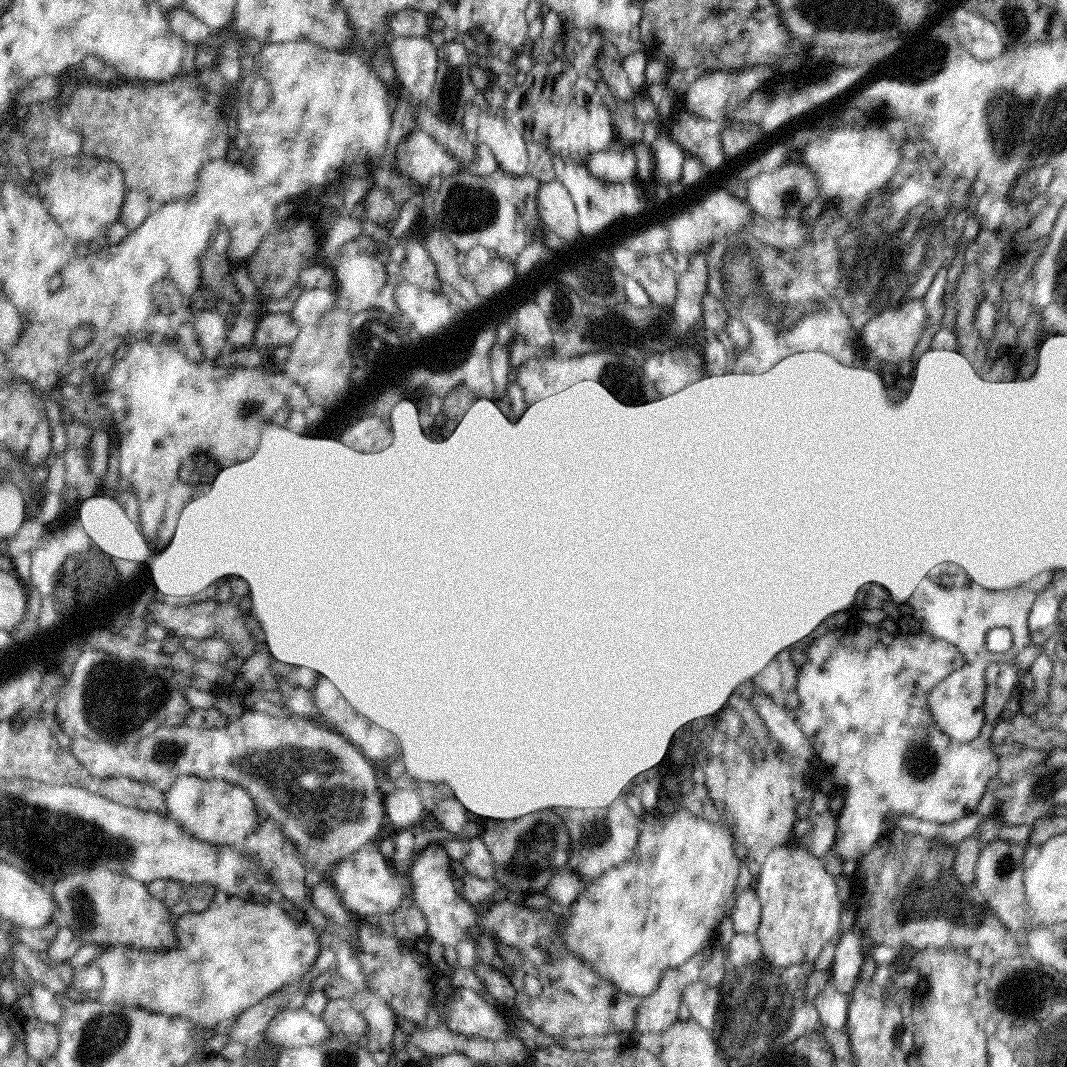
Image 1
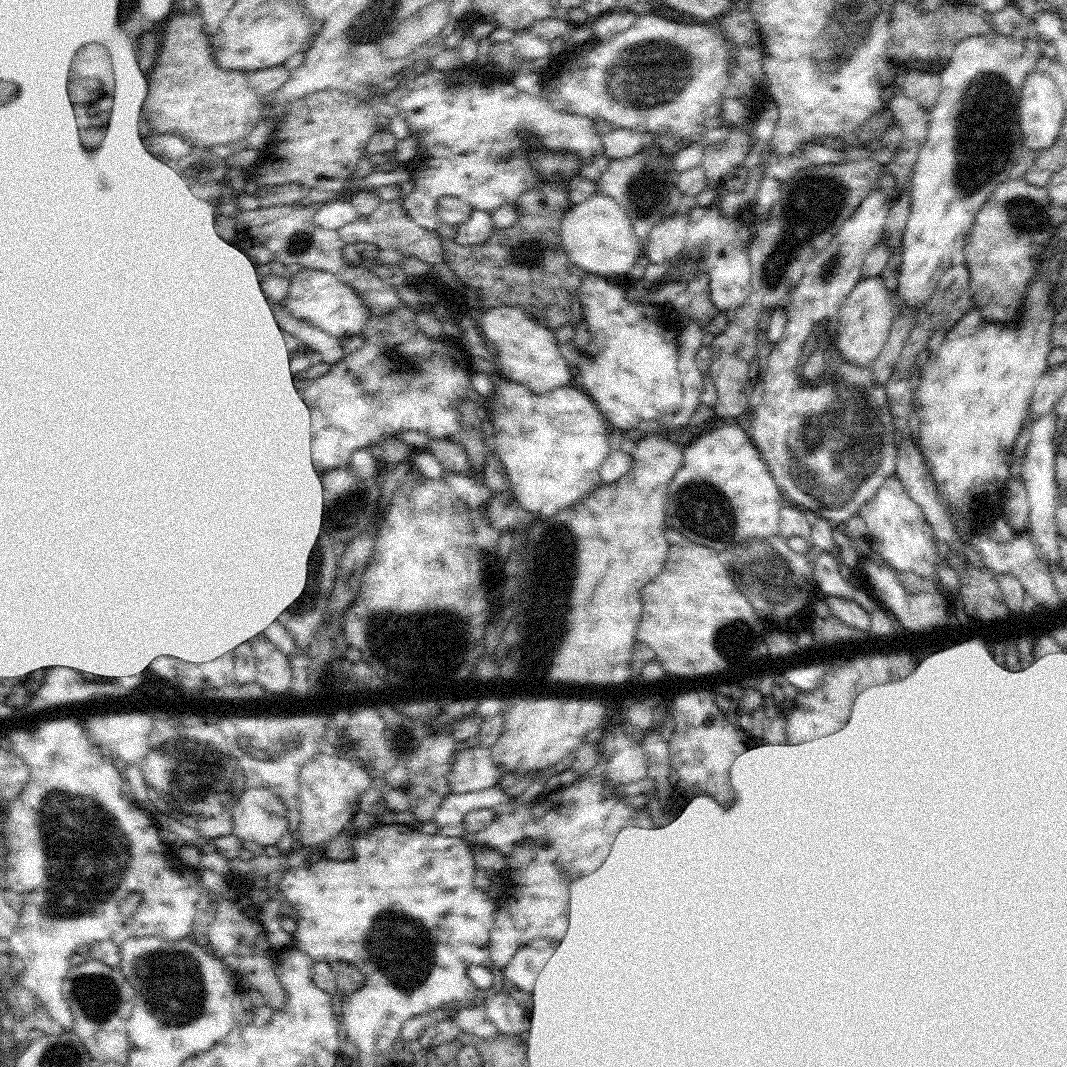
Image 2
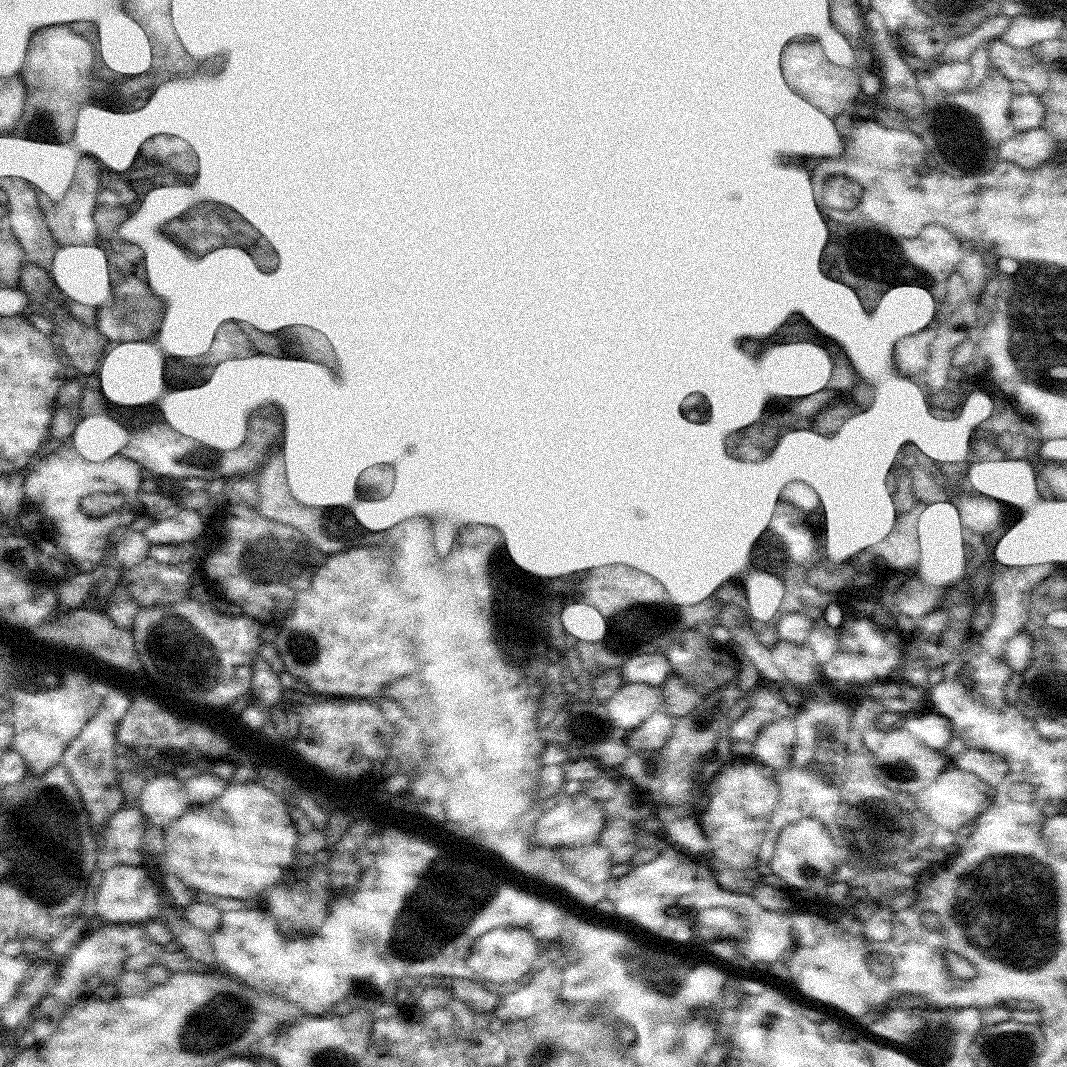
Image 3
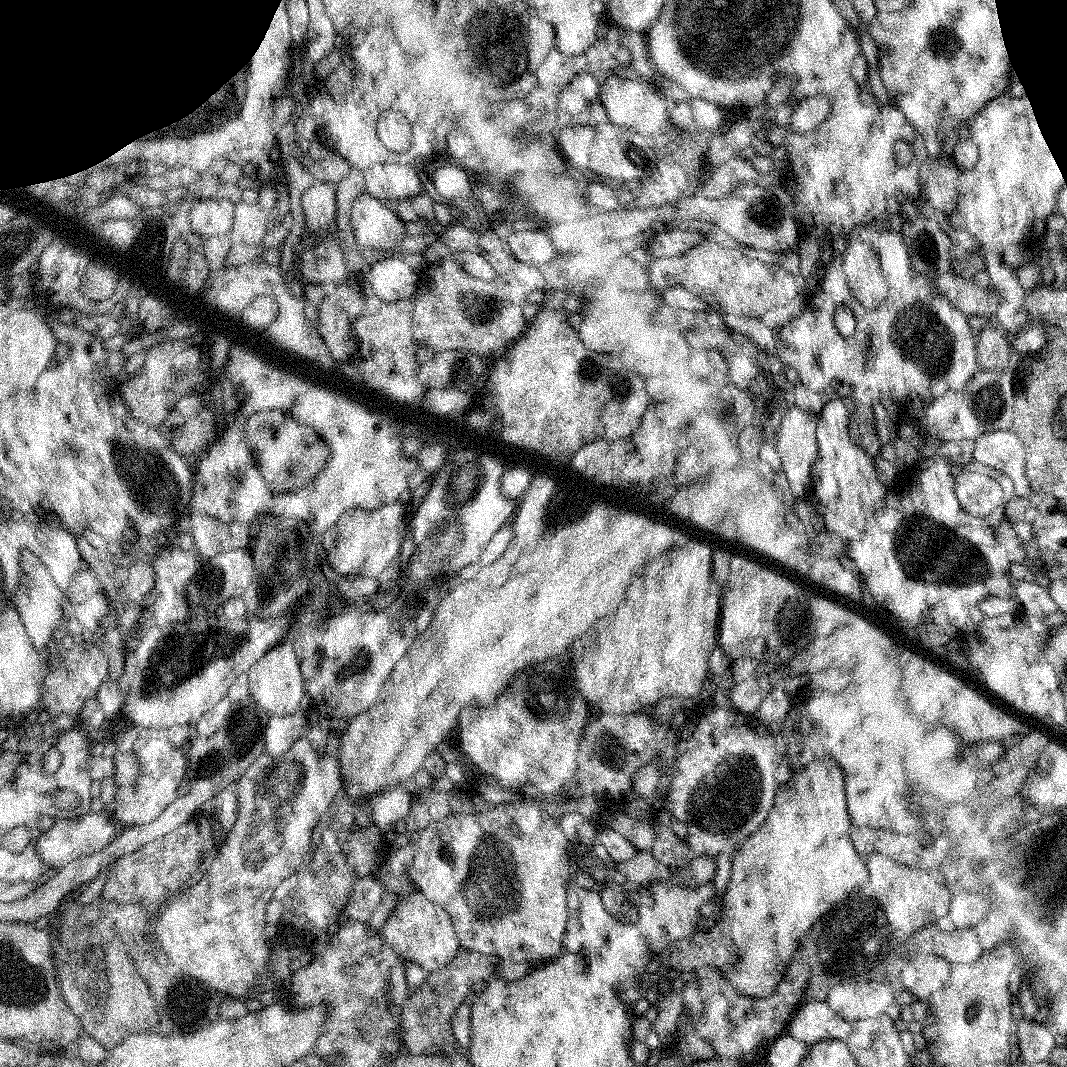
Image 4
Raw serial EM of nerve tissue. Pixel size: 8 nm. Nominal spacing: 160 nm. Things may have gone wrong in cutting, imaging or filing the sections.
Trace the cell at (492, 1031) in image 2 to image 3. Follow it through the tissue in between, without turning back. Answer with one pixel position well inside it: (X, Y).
(585, 980)

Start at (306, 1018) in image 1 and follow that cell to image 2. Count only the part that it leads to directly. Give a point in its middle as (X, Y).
(1039, 474)

